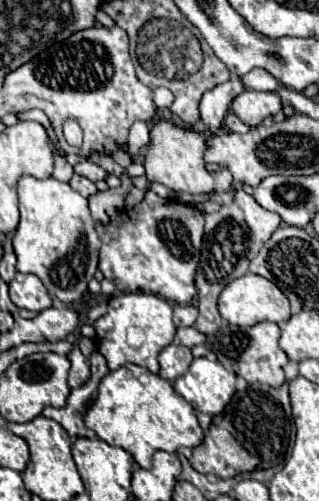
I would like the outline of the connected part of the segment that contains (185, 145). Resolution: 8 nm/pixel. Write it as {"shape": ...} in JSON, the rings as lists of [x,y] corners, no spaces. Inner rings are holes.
{"shape":[[[155,120],[151,128],[151,148],[145,154],[145,170],[149,182],[159,182],[171,190],[187,194],[215,194],[227,192],[231,186],[229,170],[207,170],[203,160],[205,142],[201,134],[179,130],[169,120]]]}

